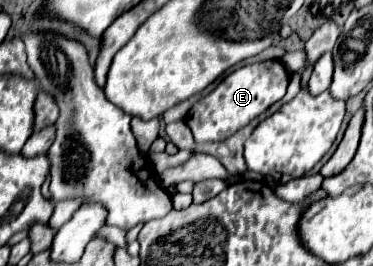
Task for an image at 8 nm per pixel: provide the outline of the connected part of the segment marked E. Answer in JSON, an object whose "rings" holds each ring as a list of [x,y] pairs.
{"rings":[[[279,59],[259,61],[243,65],[241,69],[229,73],[209,95],[199,99],[187,113],[185,123],[191,127],[195,143],[207,141],[223,141],[245,127],[251,119],[279,101],[289,85],[289,73]]]}

